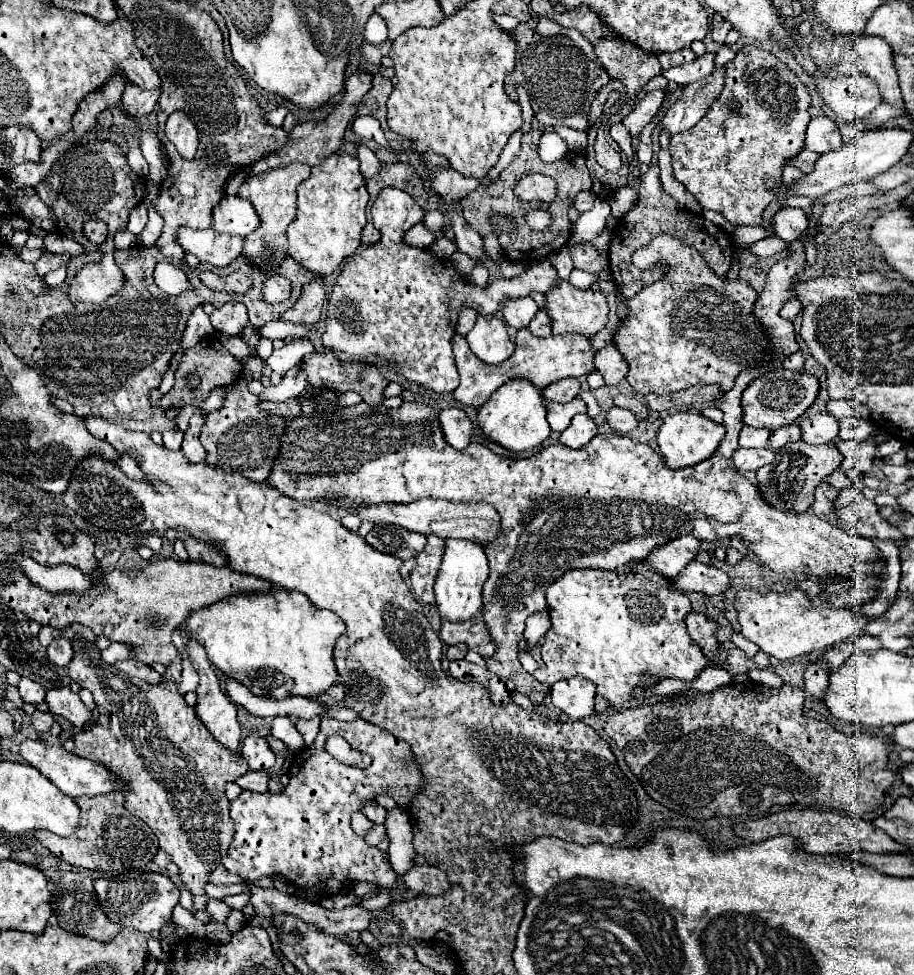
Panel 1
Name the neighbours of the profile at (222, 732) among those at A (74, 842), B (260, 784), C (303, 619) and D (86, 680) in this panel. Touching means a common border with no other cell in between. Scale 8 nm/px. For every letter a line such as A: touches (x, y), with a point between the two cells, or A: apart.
A: apart
B: apart
C: touches (204, 652)
D: touches (211, 734)

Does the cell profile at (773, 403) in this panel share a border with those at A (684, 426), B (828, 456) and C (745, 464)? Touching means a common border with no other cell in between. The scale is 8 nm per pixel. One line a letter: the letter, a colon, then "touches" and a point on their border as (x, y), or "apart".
A: apart
B: apart
C: apart

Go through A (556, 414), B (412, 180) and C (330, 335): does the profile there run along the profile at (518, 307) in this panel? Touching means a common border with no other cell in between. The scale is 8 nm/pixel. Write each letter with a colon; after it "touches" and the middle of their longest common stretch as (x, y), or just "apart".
A: apart
B: apart
C: touches (512, 299)

